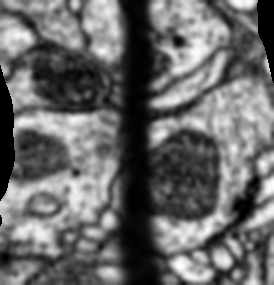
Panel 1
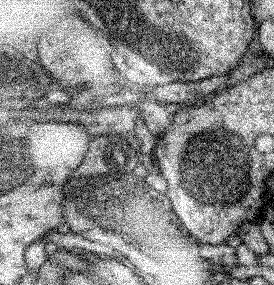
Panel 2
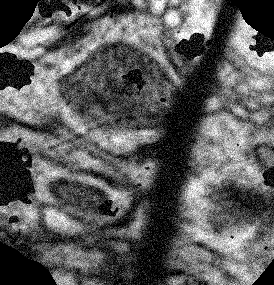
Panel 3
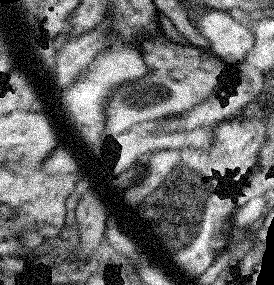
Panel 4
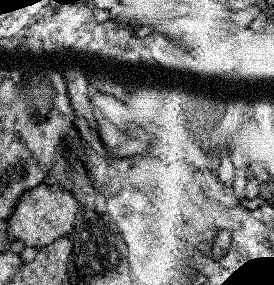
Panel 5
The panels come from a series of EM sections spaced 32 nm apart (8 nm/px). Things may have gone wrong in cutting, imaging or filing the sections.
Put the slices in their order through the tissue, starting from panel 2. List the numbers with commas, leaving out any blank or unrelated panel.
2, 5, 1, 3, 4

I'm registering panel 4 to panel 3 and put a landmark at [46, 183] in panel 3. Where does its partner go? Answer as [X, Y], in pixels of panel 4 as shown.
[170, 87]

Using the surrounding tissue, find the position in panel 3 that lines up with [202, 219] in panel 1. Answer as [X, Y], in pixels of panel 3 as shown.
[117, 37]

